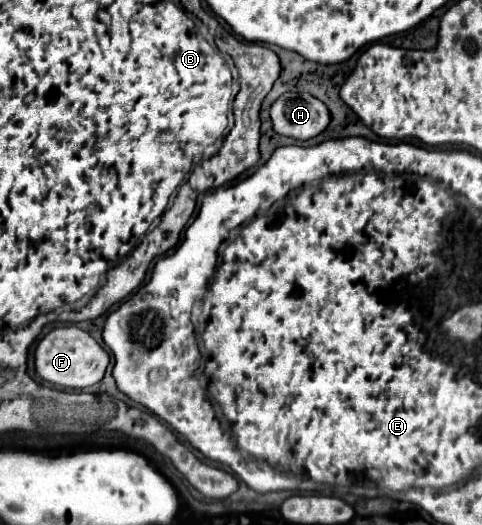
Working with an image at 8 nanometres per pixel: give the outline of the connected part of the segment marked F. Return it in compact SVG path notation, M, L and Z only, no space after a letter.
M62 325L52 329L36 347L36 373L48 383L68 389L84 389L102 381L108 363L108 353L90 337L90 333L76 325Z

